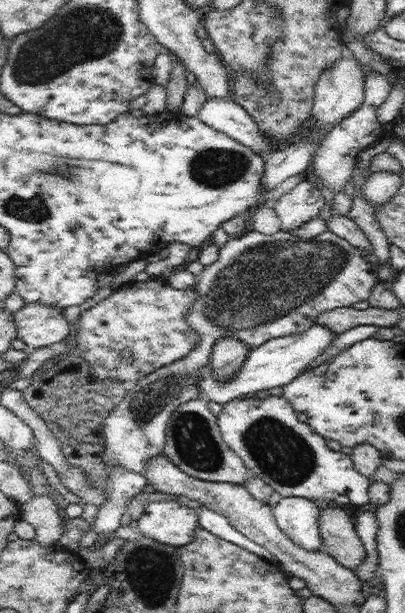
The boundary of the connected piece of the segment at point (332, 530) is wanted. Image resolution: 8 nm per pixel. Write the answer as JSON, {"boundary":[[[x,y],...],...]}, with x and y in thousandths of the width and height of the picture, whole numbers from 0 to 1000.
{"boundary":[[[793,824],[785,866],[798,884],[795,896],[835,918],[879,933],[904,912],[904,897],[884,878],[877,853],[844,825]]]}

